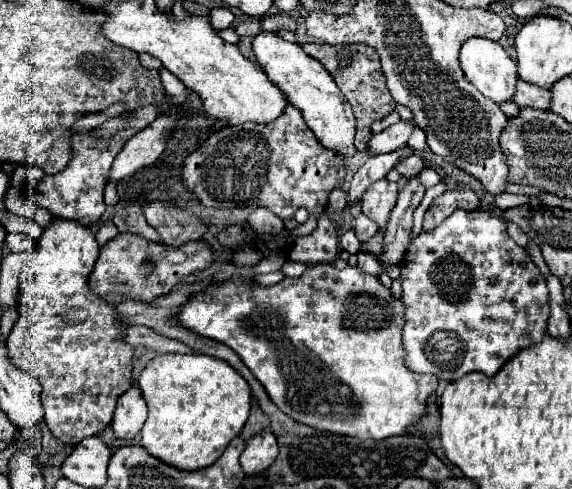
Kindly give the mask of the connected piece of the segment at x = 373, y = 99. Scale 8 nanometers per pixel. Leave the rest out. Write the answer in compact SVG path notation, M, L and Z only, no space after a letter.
M307 43L303 45L303 51L307 55L311 55L313 59L317 59L333 77L333 81L337 83L337 87L341 87L343 95L347 97L347 101L353 107L355 119L357 119L357 133L355 133L355 147L357 151L365 151L367 149L367 141L371 137L371 123L383 119L385 115L389 115L391 111L395 111L395 101L391 99L391 93L387 91L385 85L385 77L381 73L381 63L379 63L379 55L373 47L367 45L327 45L327 43Z

